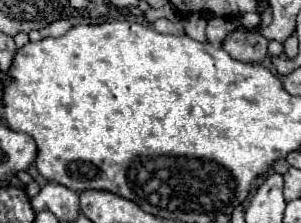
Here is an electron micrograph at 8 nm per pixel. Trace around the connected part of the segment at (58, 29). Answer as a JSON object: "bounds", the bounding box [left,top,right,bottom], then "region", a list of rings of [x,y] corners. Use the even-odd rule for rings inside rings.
{"bounds":[28,19,70,41],"region":[[[58,19],[54,23],[50,23],[48,27],[40,29],[40,31],[30,31],[28,35],[30,35],[30,41],[40,41],[40,39],[46,39],[46,37],[60,37],[68,31],[68,25],[70,23],[66,19]]]}

